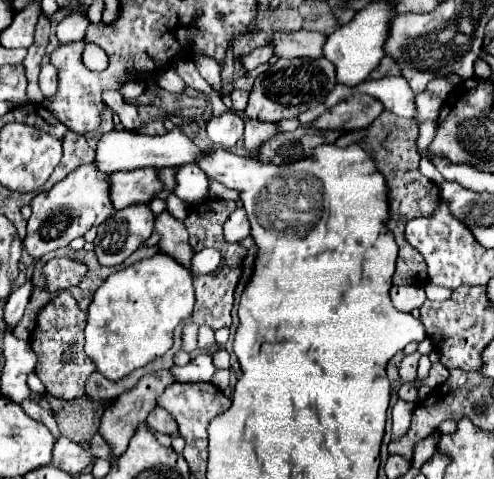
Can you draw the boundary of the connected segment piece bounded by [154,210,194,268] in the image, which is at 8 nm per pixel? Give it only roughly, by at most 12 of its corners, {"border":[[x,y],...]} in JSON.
{"border":[[156,216],[160,252],[190,268],[194,250],[184,222]]}

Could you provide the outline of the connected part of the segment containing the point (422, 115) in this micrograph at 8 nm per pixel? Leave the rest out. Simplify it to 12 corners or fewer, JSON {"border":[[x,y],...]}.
{"border":[[428,90],[416,94],[416,120],[437,120],[443,101]]}

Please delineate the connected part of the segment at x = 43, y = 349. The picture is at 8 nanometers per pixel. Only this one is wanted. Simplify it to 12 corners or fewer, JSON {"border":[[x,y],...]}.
{"border":[[68,292],[38,314],[30,346],[54,398],[84,396],[96,364]]}

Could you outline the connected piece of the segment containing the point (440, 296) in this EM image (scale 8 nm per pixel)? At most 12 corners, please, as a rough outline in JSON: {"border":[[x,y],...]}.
{"border":[[428,284],[426,296],[430,300],[446,300],[452,290]]}

